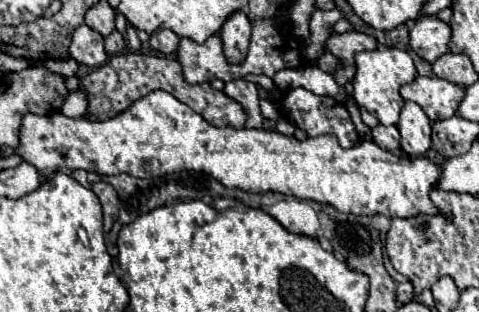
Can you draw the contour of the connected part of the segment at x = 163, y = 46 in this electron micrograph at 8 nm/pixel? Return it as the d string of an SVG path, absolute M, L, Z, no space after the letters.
M161 30L161 32L157 32L157 34L151 34L149 44L151 44L153 50L169 56L169 54L173 54L173 52L177 50L179 36L177 36L175 32L171 32L171 30Z

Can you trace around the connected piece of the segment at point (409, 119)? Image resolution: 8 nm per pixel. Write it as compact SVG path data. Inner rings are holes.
M405 102L397 128L401 132L401 150L409 156L425 156L431 148L431 122L415 102Z

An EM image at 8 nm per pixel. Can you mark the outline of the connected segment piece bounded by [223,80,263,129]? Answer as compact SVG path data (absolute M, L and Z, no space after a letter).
M231 80L225 84L223 92L231 98L235 98L241 106L245 106L248 119L245 124L247 129L263 128L263 116L259 112L259 92L253 82L247 80Z

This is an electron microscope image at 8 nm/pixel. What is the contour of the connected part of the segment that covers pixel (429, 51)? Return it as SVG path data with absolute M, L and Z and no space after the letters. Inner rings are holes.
M421 16L411 30L413 52L431 64L447 52L449 40L451 28L435 16Z

